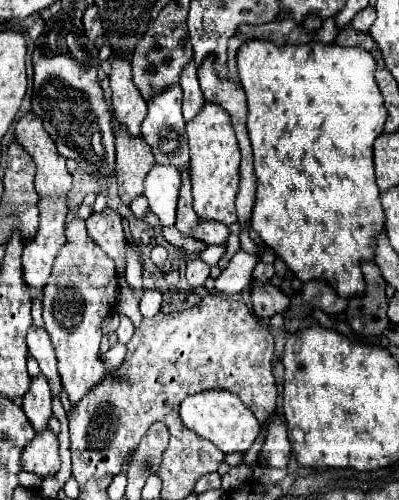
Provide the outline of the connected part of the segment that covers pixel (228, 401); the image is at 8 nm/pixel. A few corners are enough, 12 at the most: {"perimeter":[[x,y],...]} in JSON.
{"perimeter":[[229,390],[181,402],[189,430],[223,454],[247,452],[261,432]]}

